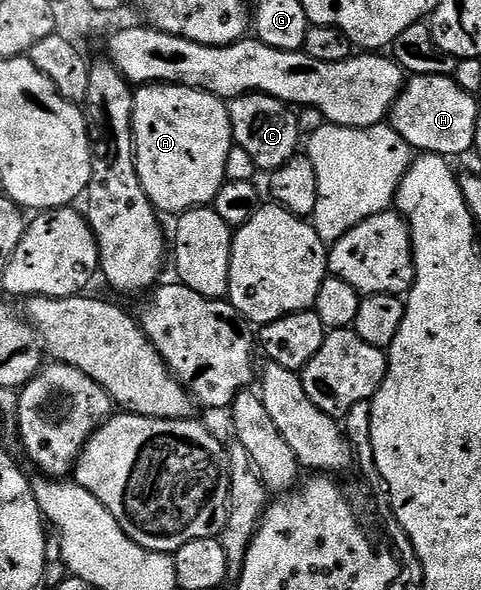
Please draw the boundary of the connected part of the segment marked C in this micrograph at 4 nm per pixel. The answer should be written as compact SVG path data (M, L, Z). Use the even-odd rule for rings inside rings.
M251 92L248 96L238 96L230 101L229 111L234 143L245 150L249 158L253 158L256 169L274 170L295 159L301 148L299 117L282 100L260 92Z

